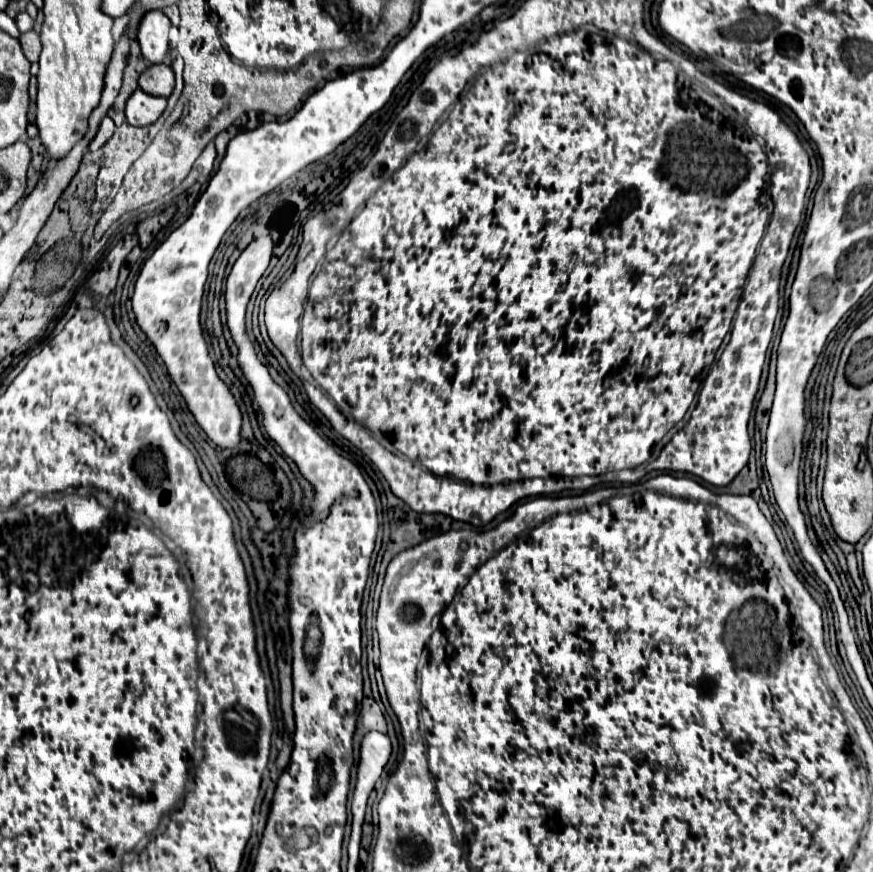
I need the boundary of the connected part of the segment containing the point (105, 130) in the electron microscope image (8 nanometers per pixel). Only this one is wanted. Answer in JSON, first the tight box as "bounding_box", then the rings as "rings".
{"bounding_box":[89,117,115,151],"rings":[[[105,117],[105,119],[101,121],[101,127],[99,127],[99,131],[97,131],[95,139],[93,139],[93,141],[91,141],[91,145],[89,145],[89,151],[97,151],[103,143],[107,143],[107,139],[113,135],[113,131],[115,131],[113,121],[111,121],[109,117]]]}

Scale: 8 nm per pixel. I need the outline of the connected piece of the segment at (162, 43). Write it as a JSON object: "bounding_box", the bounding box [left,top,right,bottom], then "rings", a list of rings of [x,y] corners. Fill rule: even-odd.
{"bounding_box":[137,11,171,63],"rings":[[[149,11],[137,33],[137,41],[141,45],[141,53],[149,63],[163,63],[169,53],[169,29],[171,21],[163,11]]]}

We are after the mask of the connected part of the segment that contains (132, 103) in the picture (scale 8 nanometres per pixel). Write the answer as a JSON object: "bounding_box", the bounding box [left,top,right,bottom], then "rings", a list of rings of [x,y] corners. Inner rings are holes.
{"bounding_box":[125,89,167,127],"rings":[[[137,89],[137,91],[129,97],[129,101],[127,101],[127,105],[125,105],[127,123],[129,123],[129,125],[135,125],[135,127],[151,125],[151,123],[155,123],[155,119],[165,111],[165,105],[167,105],[167,99],[147,95],[147,93],[143,93],[141,89]]]}

